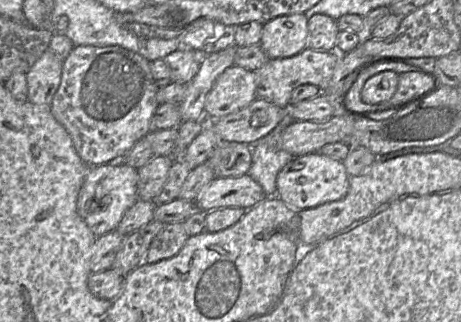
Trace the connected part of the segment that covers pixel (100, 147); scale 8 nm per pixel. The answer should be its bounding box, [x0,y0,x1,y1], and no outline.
[50,45,160,167]

